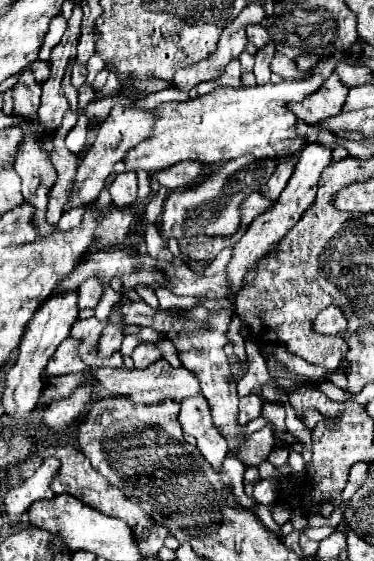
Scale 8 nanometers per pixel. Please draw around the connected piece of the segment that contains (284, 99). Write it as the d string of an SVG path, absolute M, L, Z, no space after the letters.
M334 52L332 56L320 58L320 62L312 68L312 74L304 80L288 80L282 78L282 82L272 84L256 84L256 86L240 86L240 88L232 88L232 86L222 86L218 90L214 90L212 94L206 96L198 96L196 100L186 100L186 102L166 102L166 136L158 136L156 128L154 134L144 140L142 144L138 144L136 148L132 148L126 156L126 170L136 170L142 168L146 172L154 172L154 170L164 170L170 168L182 160L198 160L202 164L220 164L222 160L232 160L244 154L256 154L260 158L266 156L290 156L298 150L302 150L302 146L306 144L306 136L298 134L296 124L298 118L290 112L288 104L292 102L302 102L306 96L314 94L318 88L322 88L324 80L334 72L336 64L342 60L348 60L350 56L346 56L344 52Z

